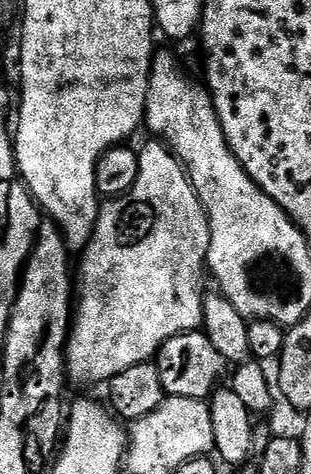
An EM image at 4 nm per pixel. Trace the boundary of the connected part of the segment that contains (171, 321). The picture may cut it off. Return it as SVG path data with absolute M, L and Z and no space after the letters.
M151 139L151 144L146 144L138 152L139 173L136 174L135 184L121 196L107 199L99 207L97 216L94 217L94 232L90 236L90 243L81 253L82 265L76 268L76 307L72 313L72 327L70 339L66 345L66 374L71 381L78 384L105 385L116 374L128 370L128 366L136 366L153 361L158 352L168 342L168 338L176 338L185 332L197 332L202 326L202 272L207 271L206 255L210 249L210 219L202 208L196 190L190 185L186 171L182 164L175 158L174 153L162 143L161 140Z

